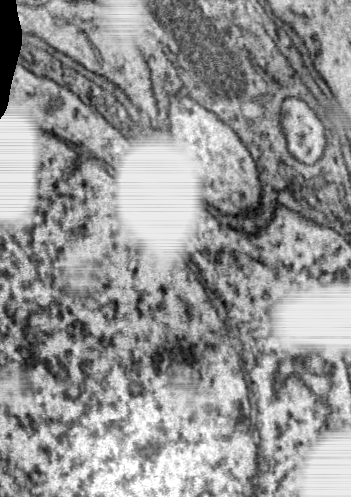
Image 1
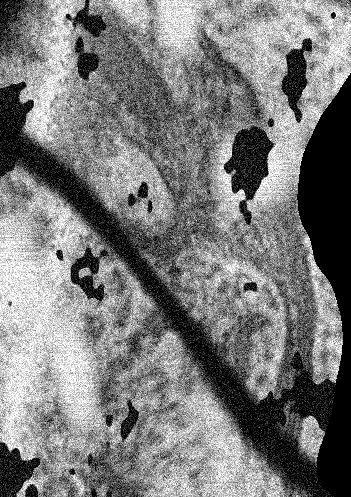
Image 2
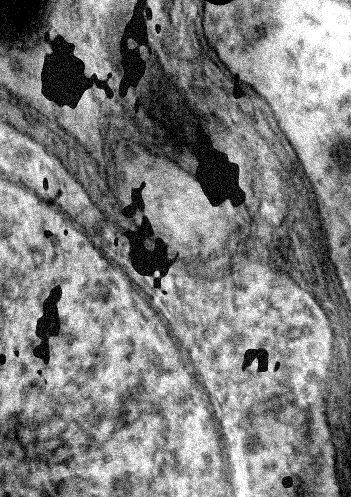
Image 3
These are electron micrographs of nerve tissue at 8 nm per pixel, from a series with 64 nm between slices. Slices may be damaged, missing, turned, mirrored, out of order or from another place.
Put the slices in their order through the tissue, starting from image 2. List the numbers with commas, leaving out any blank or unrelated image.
2, 3, 1

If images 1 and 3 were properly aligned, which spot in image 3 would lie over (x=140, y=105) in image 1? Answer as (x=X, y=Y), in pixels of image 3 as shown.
(x=98, y=160)

